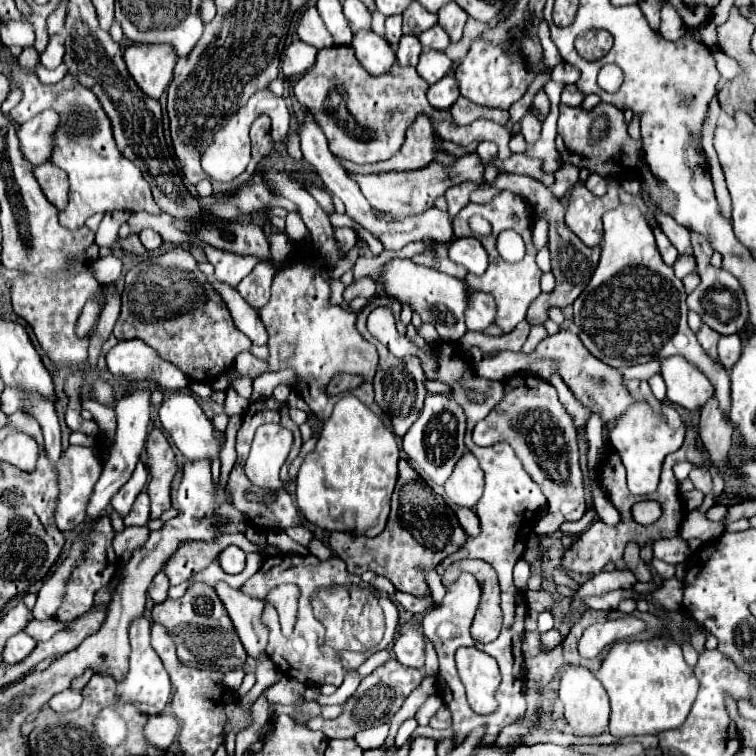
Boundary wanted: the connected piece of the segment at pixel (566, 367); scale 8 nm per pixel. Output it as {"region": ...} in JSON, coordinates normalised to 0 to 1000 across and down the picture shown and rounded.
{"region":[[[743,434],[735,444],[725,444],[720,447],[712,460],[698,471],[701,479],[712,471],[730,471],[738,476],[741,481],[741,497],[743,503],[751,508],[751,513],[759,519],[759,524],[783,545],[788,545],[799,561],[810,569],[810,561],[815,556],[815,550],[820,550],[820,545],[825,545],[825,540],[831,540],[831,534],[839,532],[839,526],[831,521],[831,516],[825,513],[825,503],[820,497],[820,492],[804,481],[796,481],[794,476],[788,476],[767,452],[767,447],[759,442],[759,437],[754,434]]]}

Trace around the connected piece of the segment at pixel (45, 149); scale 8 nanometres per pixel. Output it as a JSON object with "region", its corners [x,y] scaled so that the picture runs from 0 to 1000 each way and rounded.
{"region":[[[61,146],[21,172],[29,206],[42,220],[58,217],[69,204],[69,169],[74,169],[74,148]]]}

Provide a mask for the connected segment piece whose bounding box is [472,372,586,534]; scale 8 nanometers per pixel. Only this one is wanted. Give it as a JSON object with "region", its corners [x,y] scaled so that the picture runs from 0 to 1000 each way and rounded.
{"region":[[[685,492],[669,505],[667,529],[627,563],[627,587],[651,590],[656,585],[672,585],[685,606],[690,608],[696,624],[717,646],[725,659],[725,680],[709,690],[709,706],[735,704],[735,698],[749,688],[767,688],[775,680],[775,656],[770,622],[765,614],[765,585],[762,563],[757,550],[741,534],[735,513],[701,492]]]}

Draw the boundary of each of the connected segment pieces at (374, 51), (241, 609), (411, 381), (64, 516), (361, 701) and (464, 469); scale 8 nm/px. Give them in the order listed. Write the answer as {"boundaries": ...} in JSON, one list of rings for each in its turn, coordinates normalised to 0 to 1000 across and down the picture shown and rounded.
{"boundaries":[[[[495,40],[471,42],[466,50],[466,63],[471,69],[474,82],[495,101],[513,95],[513,90],[524,82],[524,74],[516,58]]],[[[299,770],[283,772],[286,786],[291,788],[294,799],[302,807],[302,815],[312,831],[312,839],[317,841],[317,849],[323,852],[323,860],[341,870],[354,849],[354,833],[344,825],[344,812],[349,804],[349,796],[344,791],[336,791],[331,786],[323,786],[320,780],[312,780],[302,775]]],[[[489,399],[476,410],[474,415],[474,426],[471,426],[471,434],[474,439],[487,450],[492,452],[497,460],[500,460],[500,468],[503,468],[503,484],[500,484],[500,492],[495,497],[495,519],[497,519],[497,534],[516,550],[519,556],[519,563],[521,563],[521,571],[524,577],[534,577],[542,563],[550,558],[550,553],[556,550],[556,542],[558,542],[558,532],[561,532],[561,524],[563,524],[563,513],[561,513],[561,492],[558,492],[558,484],[556,484],[556,476],[550,474],[524,474],[513,466],[513,460],[508,455],[503,455],[497,447],[492,447],[492,442],[484,437],[484,421],[487,415],[495,410],[497,405],[489,405]]],[[[93,590],[82,598],[79,608],[74,611],[74,622],[79,638],[79,656],[71,675],[71,685],[77,701],[93,704],[111,690],[111,672],[116,667],[116,656],[122,653],[122,646],[135,627],[135,606],[127,590]]],[[[511,876],[508,881],[497,884],[489,894],[484,894],[474,913],[460,923],[460,929],[455,931],[455,944],[447,947],[444,952],[431,952],[426,947],[413,950],[405,960],[413,966],[423,966],[429,968],[434,976],[466,976],[474,963],[487,963],[487,960],[500,960],[500,958],[511,958],[516,955],[516,950],[529,939],[532,929],[540,923],[540,918],[553,910],[553,905],[558,902],[558,889],[550,884],[540,884],[532,881],[529,876]]],[[[616,601],[611,608],[606,608],[598,630],[587,640],[587,648],[603,669],[627,672],[638,659],[638,640],[640,627],[632,616],[632,608],[624,601]]]]}

